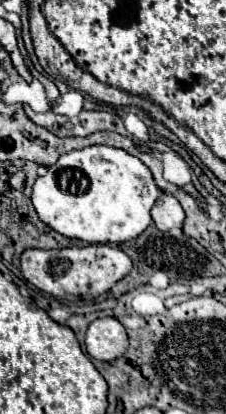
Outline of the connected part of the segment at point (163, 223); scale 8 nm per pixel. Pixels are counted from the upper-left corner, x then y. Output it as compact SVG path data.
M161 194L151 210L153 222L159 230L171 230L171 228L181 228L185 222L185 212L179 204L179 200L171 194Z

